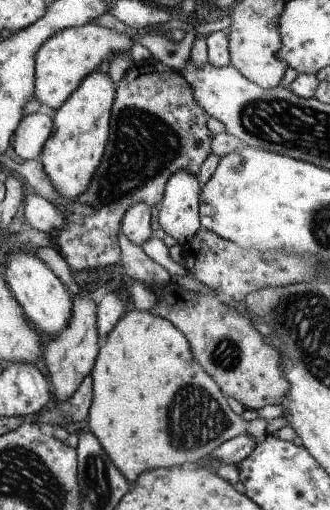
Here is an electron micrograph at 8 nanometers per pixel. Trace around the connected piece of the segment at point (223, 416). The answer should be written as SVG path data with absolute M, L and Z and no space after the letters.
M129 311L103 341L90 374L94 397L88 412L89 431L99 441L115 468L135 483L139 475L153 467L171 468L201 463L224 442L248 436L260 442L266 437L267 420L245 421L233 412L217 383L209 379L191 354L187 339L167 320L150 311Z

